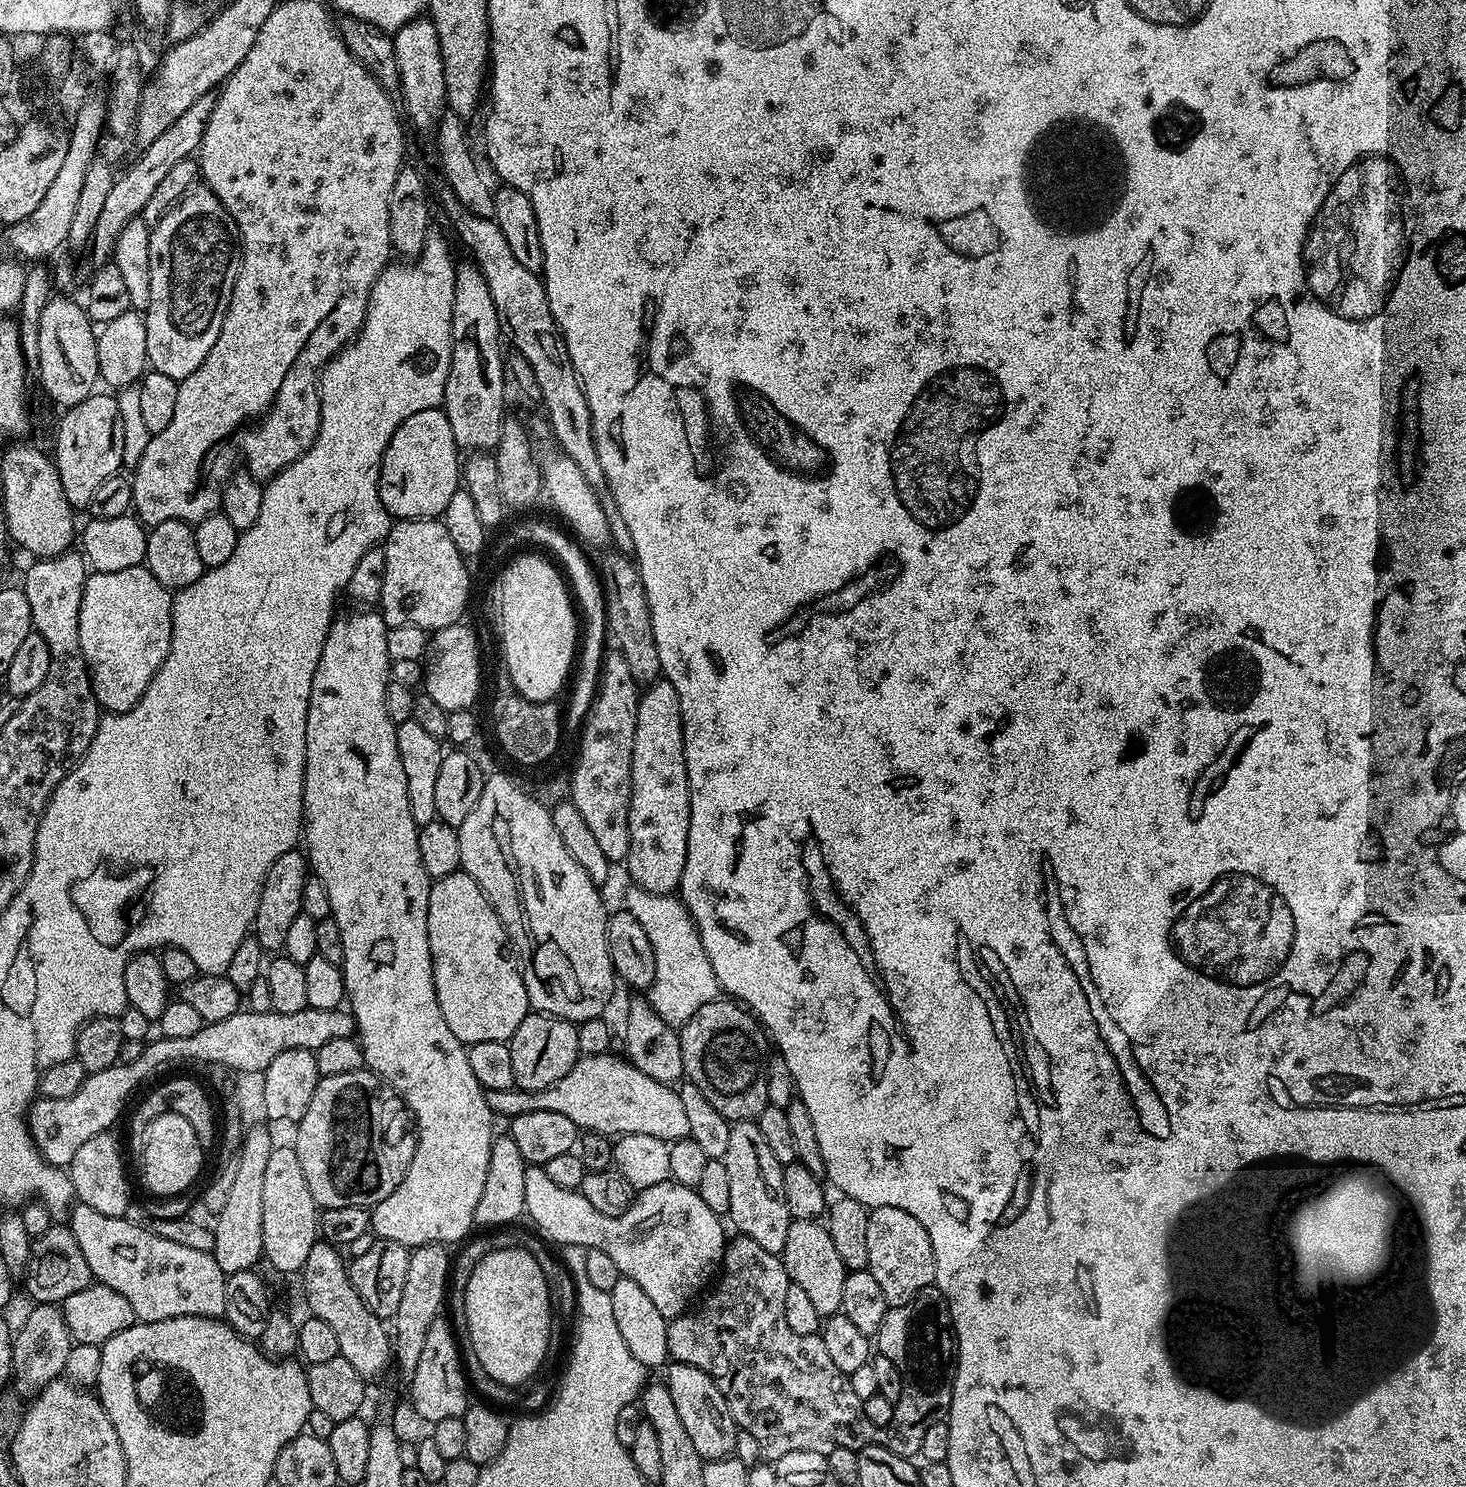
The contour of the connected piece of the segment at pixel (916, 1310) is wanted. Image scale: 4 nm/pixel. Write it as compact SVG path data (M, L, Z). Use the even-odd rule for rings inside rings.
M739 1234L733 1235L733 1237L733 1240L731 1237L731 1239L727 1241L724 1250L724 1258L719 1265L718 1275L714 1280L716 1289L714 1289L700 1305L697 1303L695 1307L685 1312L683 1316L676 1316L673 1320L668 1322L666 1346L668 1347L669 1357L671 1357L675 1363L698 1366L698 1370L710 1374L714 1386L718 1386L718 1390L722 1390L722 1398L726 1398L726 1406L734 1418L737 1429L746 1434L751 1434L751 1436L758 1441L761 1453L763 1453L769 1461L775 1462L781 1460L786 1454L794 1454L795 1452L817 1452L818 1454L827 1456L828 1453L838 1450L839 1448L854 1448L859 1450L865 1448L865 1446L870 1443L887 1445L892 1451L899 1452L902 1456L911 1457L914 1449L922 1442L922 1434L926 1434L926 1430L930 1430L930 1426L941 1423L941 1421L947 1417L948 1411L950 1410L950 1402L952 1401L954 1378L956 1377L956 1327L952 1324L952 1315L948 1309L947 1302L944 1301L944 1295L942 1295L939 1288L935 1286L924 1288L910 1302L906 1302L897 1308L889 1307L886 1318L882 1318L882 1326L878 1326L874 1337L875 1351L881 1356L890 1358L890 1362L894 1362L894 1366L900 1368L900 1373L904 1376L904 1381L902 1382L902 1394L894 1401L896 1405L894 1427L889 1432L877 1430L874 1426L874 1422L870 1422L870 1418L866 1418L864 1402L858 1398L858 1394L854 1394L854 1386L850 1386L848 1373L838 1370L838 1366L834 1366L834 1362L830 1358L830 1353L826 1351L826 1342L822 1342L820 1335L794 1334L794 1330L790 1330L790 1326L786 1326L786 1290L788 1289L790 1281L788 1272L784 1269L783 1259L781 1259L777 1253L758 1246L758 1242L754 1242L754 1238L741 1236Z

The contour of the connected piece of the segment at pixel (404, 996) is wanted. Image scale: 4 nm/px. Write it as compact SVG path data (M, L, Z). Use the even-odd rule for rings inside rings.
M356 610L353 616L337 615L332 621L322 650L322 658L318 658L318 670L314 670L314 682L310 690L310 702L306 714L302 844L306 849L311 871L322 882L322 886L326 886L326 894L330 894L332 911L330 918L338 922L338 931L342 933L344 951L342 967L346 1004L356 1020L356 1036L360 1042L360 1049L364 1051L364 1063L403 1098L418 1129L414 1158L402 1182L398 1182L390 1198L378 1202L370 1212L370 1228L379 1239L393 1240L413 1250L430 1243L452 1246L455 1240L463 1241L473 1231L471 1228L474 1228L474 1206L478 1206L478 1198L482 1198L482 1186L486 1186L486 1166L490 1166L490 1150L494 1139L494 1131L492 1132L494 1113L487 1104L484 1088L470 1070L467 1047L461 1044L458 1038L454 1038L454 1034L450 1034L450 1026L446 1026L446 1018L442 1018L442 1010L438 1006L438 998L434 990L432 955L428 941L428 899L432 880L426 874L426 866L422 866L422 854L418 854L420 829L414 822L414 814L410 814L410 798L406 798L406 774L402 770L402 758L398 758L396 724L390 718L390 714L386 714L386 690L390 683L390 661L386 650L388 630L383 615L376 610Z

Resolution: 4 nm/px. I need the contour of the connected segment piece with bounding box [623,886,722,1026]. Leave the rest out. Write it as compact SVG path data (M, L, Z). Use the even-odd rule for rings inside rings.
M628 886L625 890L623 907L630 914L634 914L634 918L642 926L642 931L649 936L650 947L654 950L654 982L651 988L647 989L646 999L667 1024L682 1026L694 1014L698 1014L701 1006L706 1006L706 1002L717 999L722 992L718 978L714 974L714 966L710 966L710 958L706 958L702 938L696 929L696 921L680 901L679 895L663 896L635 886Z

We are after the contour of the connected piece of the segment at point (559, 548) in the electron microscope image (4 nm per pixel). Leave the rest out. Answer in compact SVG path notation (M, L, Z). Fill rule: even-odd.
M524 520L513 530L512 544L516 547L516 550L527 546L537 553L547 554L554 558L555 563L562 569L563 575L574 593L575 603L582 613L582 643L578 648L578 663L574 668L574 679L570 684L572 697L568 700L568 710L566 706L566 711L562 716L563 731L576 734L584 727L584 719L587 718L588 711L592 709L592 699L596 696L596 683L600 681L600 661L604 659L606 651L606 645L604 645L604 636L606 640L606 617L604 615L602 585L593 565L591 568L588 565L587 558L584 557L583 550L585 551L585 549L563 527L560 528L555 528L554 525L547 524L544 520Z

